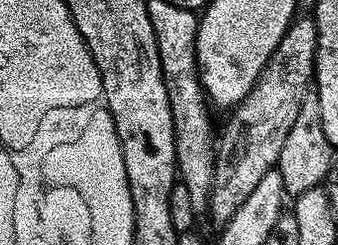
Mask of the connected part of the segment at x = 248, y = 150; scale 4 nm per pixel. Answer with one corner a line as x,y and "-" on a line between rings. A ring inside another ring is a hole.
297,16
288,25
278,48
262,68
254,88
231,111
224,131
219,131
215,147
216,163
212,177
212,195
208,198
207,217
212,217
216,228
222,228
246,204
250,192
258,188
258,180
274,169
278,152
290,132
298,108
302,108
302,96
313,85
316,73
316,45
318,28
315,17

